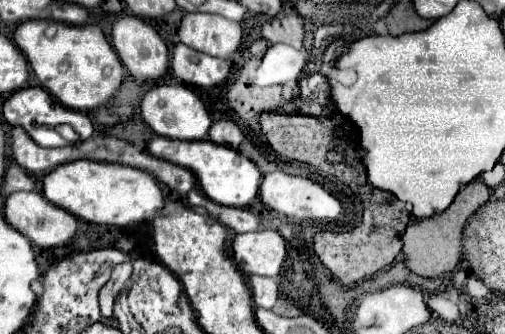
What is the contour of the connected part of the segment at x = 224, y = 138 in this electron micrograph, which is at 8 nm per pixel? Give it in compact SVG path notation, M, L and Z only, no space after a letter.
M217 120L209 128L209 140L215 142L215 144L237 148L241 144L241 140L243 140L243 132L231 120Z

